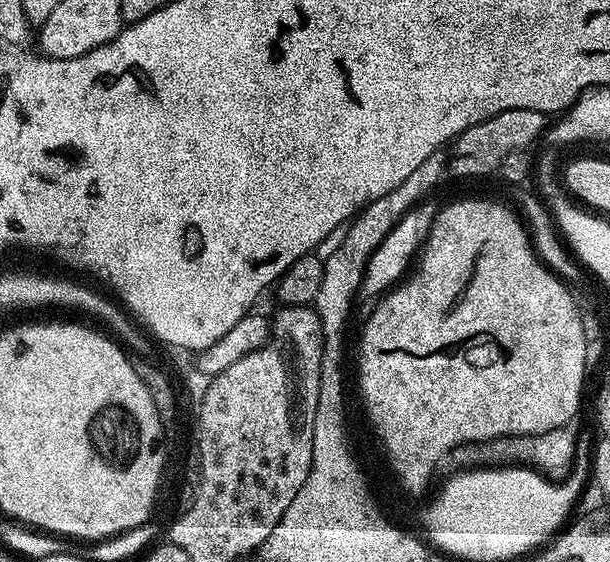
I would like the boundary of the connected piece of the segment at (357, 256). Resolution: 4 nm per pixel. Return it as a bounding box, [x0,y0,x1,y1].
[314,156,446,323]

